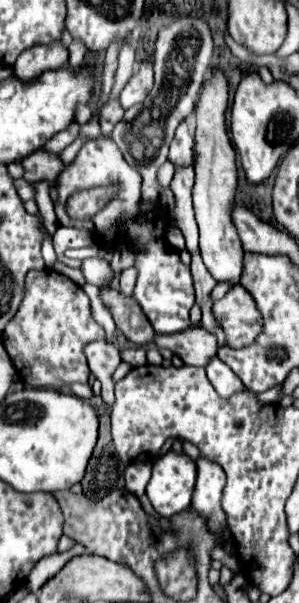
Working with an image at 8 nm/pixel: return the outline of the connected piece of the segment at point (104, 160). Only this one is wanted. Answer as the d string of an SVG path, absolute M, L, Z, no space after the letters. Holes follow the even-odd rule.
M102 135L98 141L88 141L82 145L78 151L76 159L62 169L56 181L56 191L58 191L58 203L56 207L56 217L58 223L64 227L76 227L76 229L86 229L90 231L100 243L108 247L134 247L138 249L138 257L134 261L134 267L138 271L136 287L134 287L134 299L146 313L148 321L152 323L156 333L178 333L190 327L190 309L194 305L194 293L192 293L192 275L190 267L180 261L178 251L174 251L166 243L166 227L170 221L170 213L166 209L160 209L156 203L150 203L150 209L142 209L142 177L136 169L132 169L116 143L112 141L110 135ZM118 181L120 191L114 197L112 203L106 205L106 209L90 219L90 221L74 221L66 215L64 203L74 191L86 190L88 185L108 186L110 183Z

